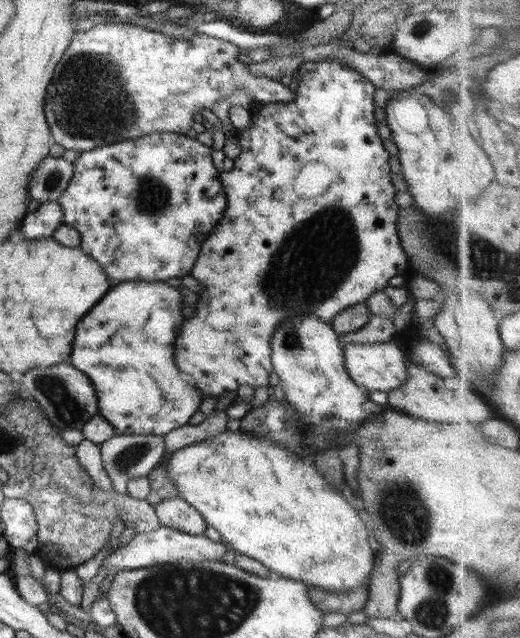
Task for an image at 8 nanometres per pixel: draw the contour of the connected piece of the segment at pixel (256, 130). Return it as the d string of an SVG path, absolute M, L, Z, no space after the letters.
M337 59L300 63L295 75L299 78L299 86L294 90L295 100L263 104L260 112L252 112L251 127L237 132L235 138L239 141L240 155L233 160L234 167L231 171L222 172L219 176L227 199L224 215L201 244L199 256L190 270L189 275L199 280L204 288L197 292L195 315L183 321L173 354L179 372L183 372L189 384L202 392L204 399L211 397L218 400L224 392L237 390L243 384L253 387L254 390L257 387L269 387L273 379L270 374L274 372L271 362L271 337L279 323L291 315L307 313L330 324L338 312L351 305L364 303L373 292L383 291L393 276L403 274L410 265L397 232L396 222L400 206L395 202L398 190L391 183L390 154L383 146L375 119L374 92L377 87L353 67L344 65Z

